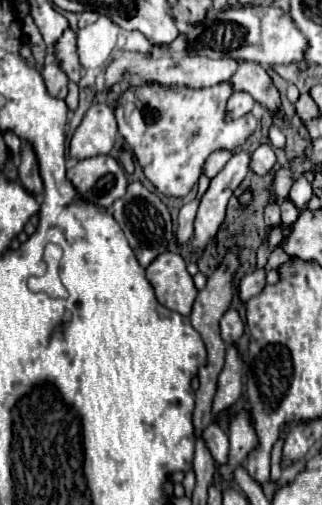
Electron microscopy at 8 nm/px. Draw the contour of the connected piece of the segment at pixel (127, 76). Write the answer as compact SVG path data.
M122 52L116 60L110 62L106 68L106 92L110 92L114 86L120 88L120 92L126 92L132 86L144 86L144 84L160 84L160 86L182 86L182 88L206 88L206 86L216 86L226 80L236 72L236 62L232 58L206 58L206 56L186 56L186 58L158 58L148 52Z

